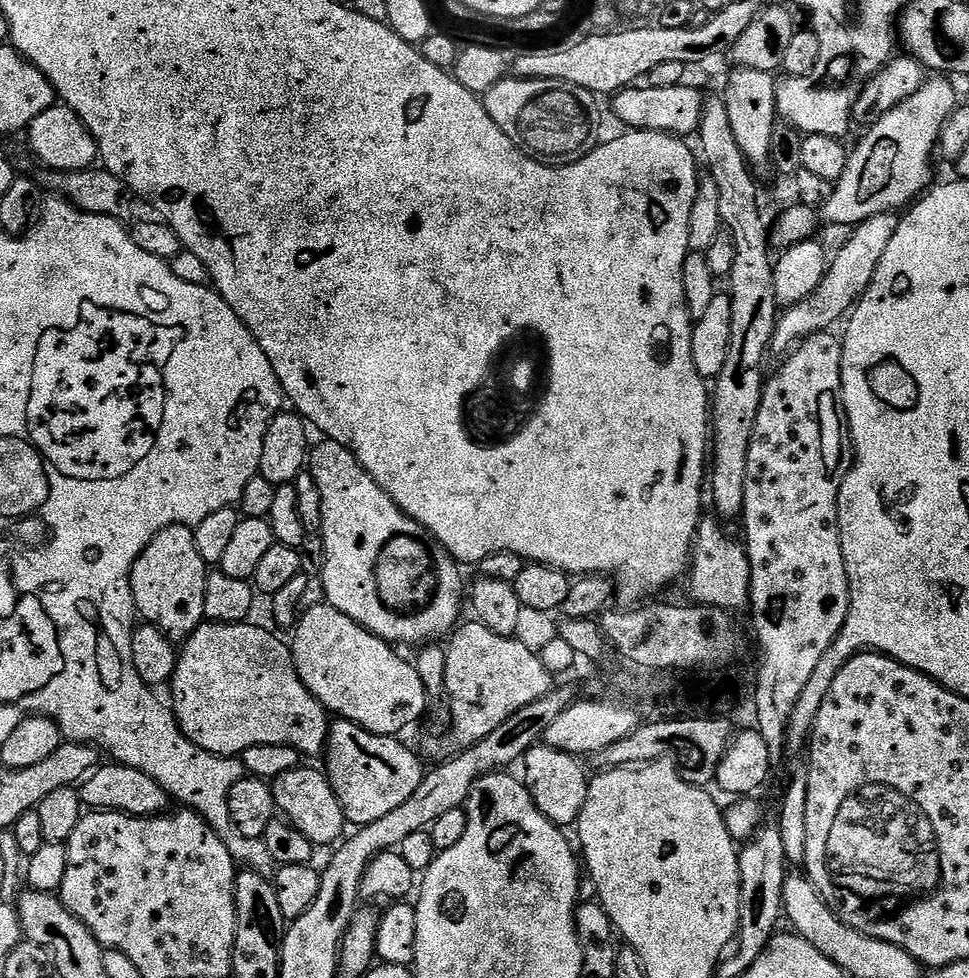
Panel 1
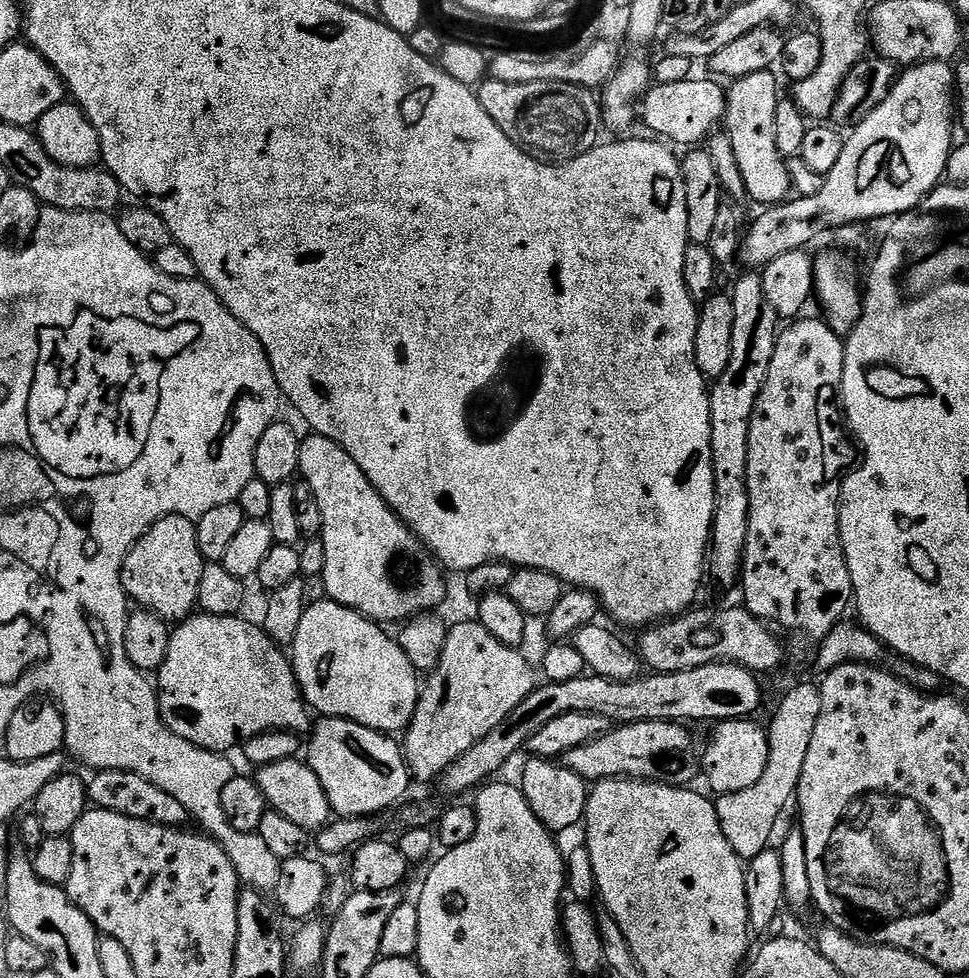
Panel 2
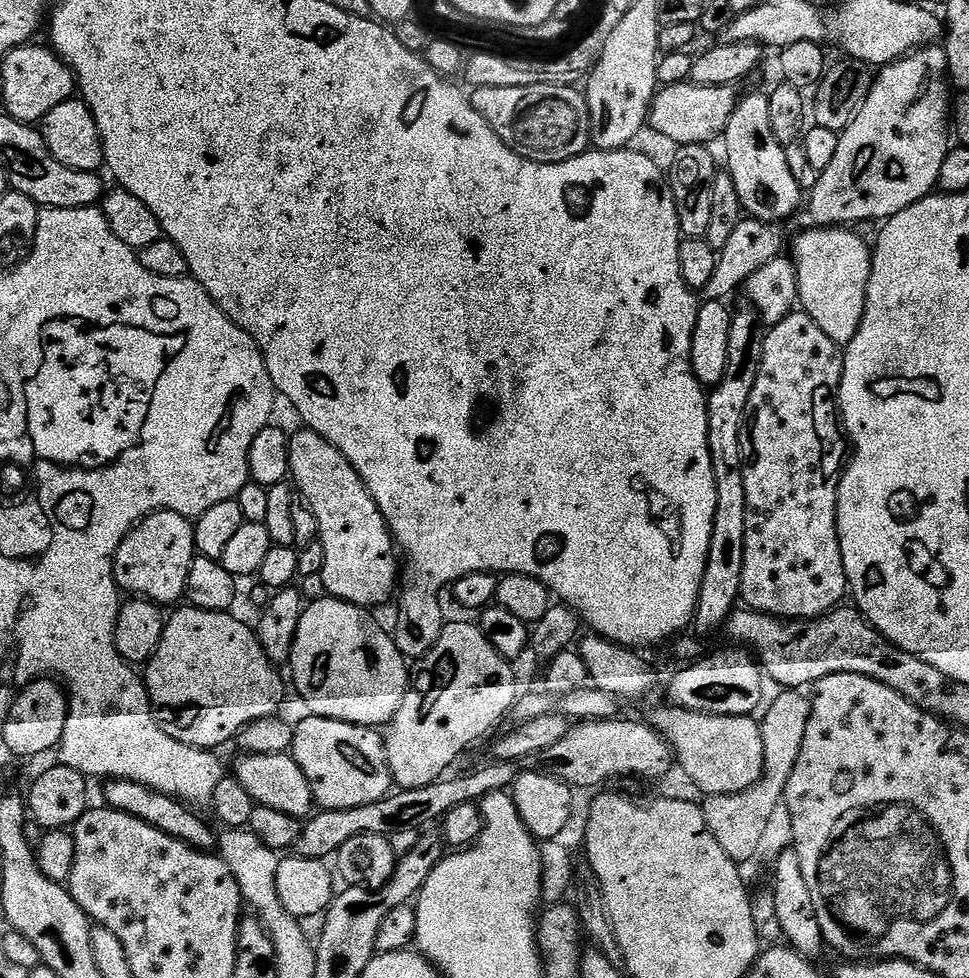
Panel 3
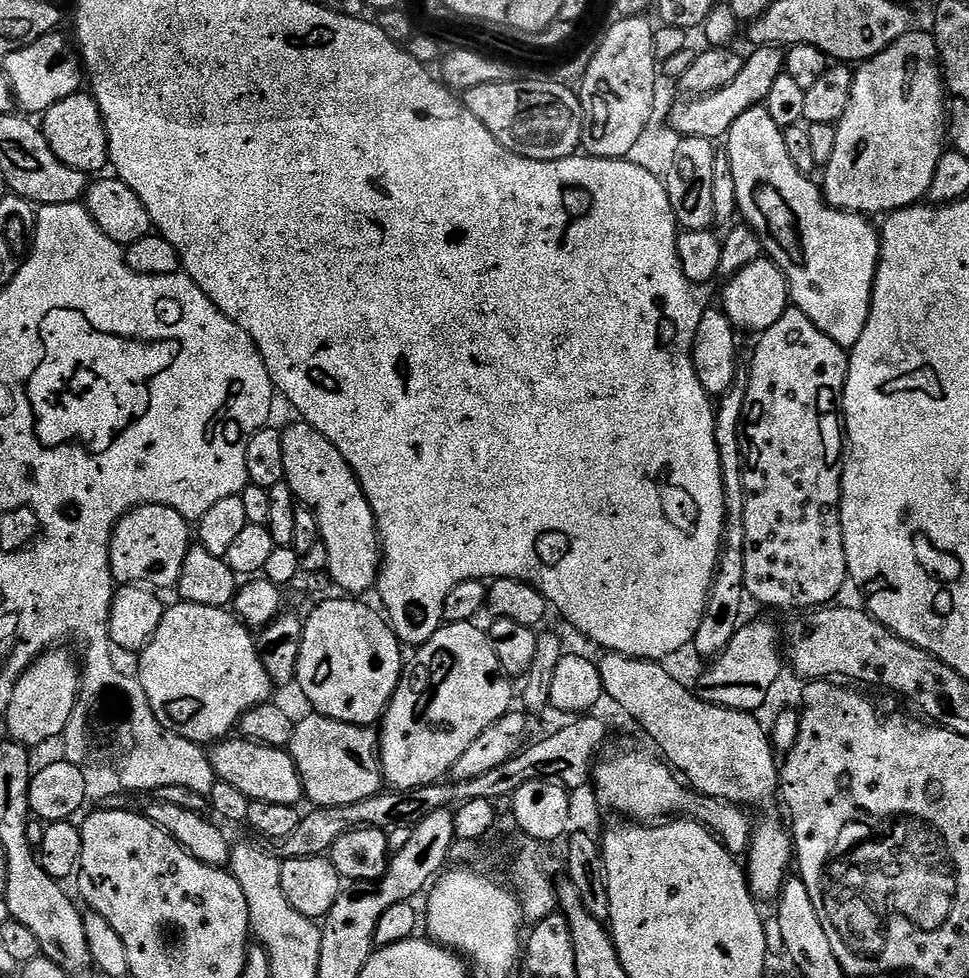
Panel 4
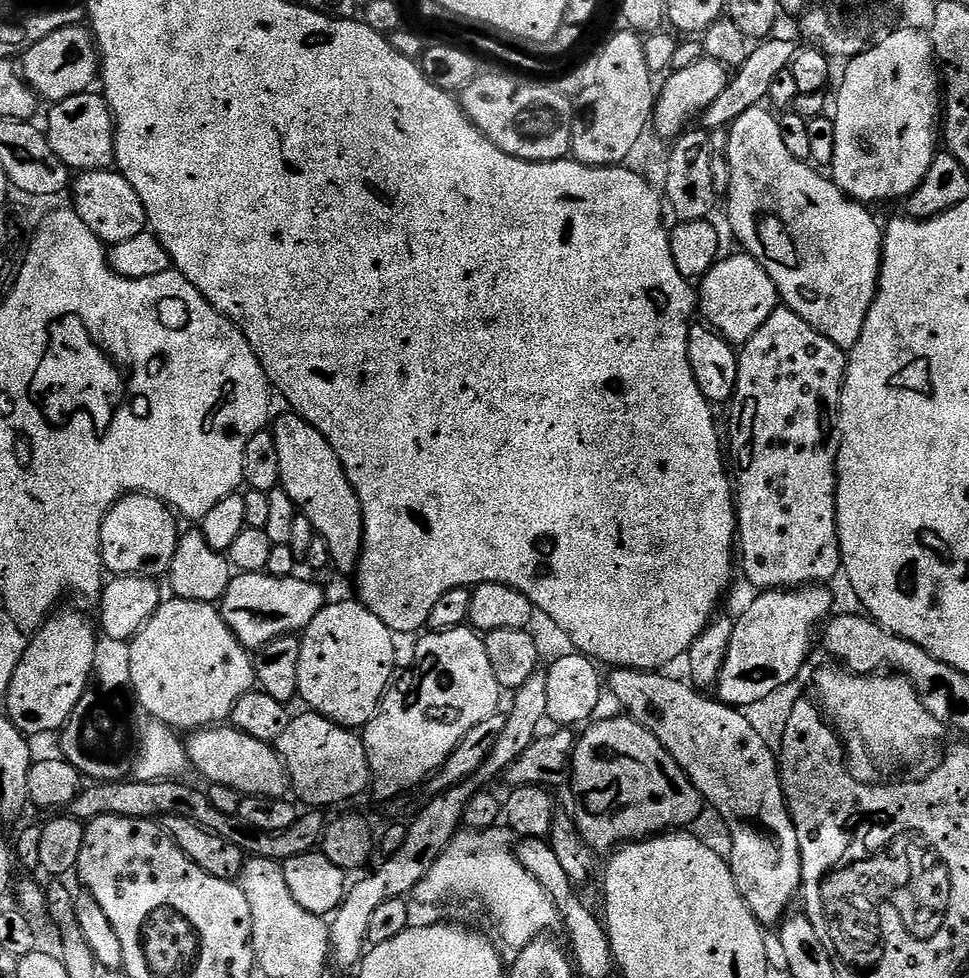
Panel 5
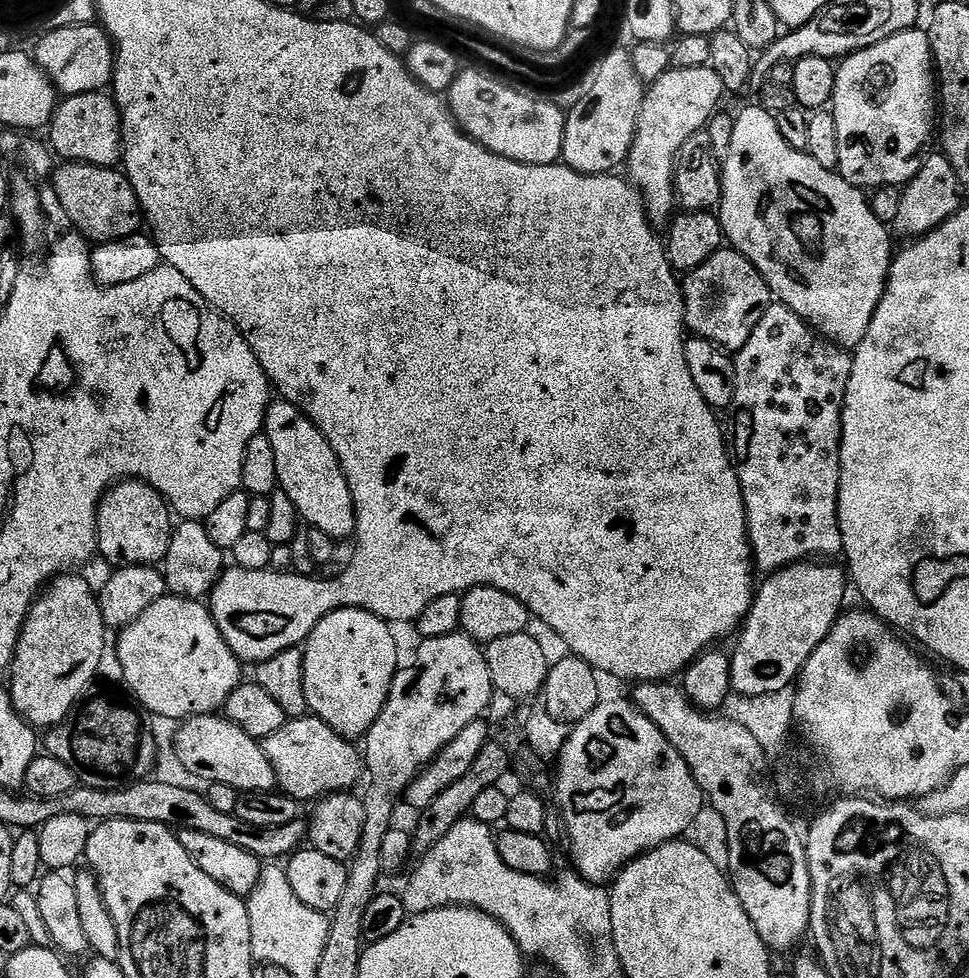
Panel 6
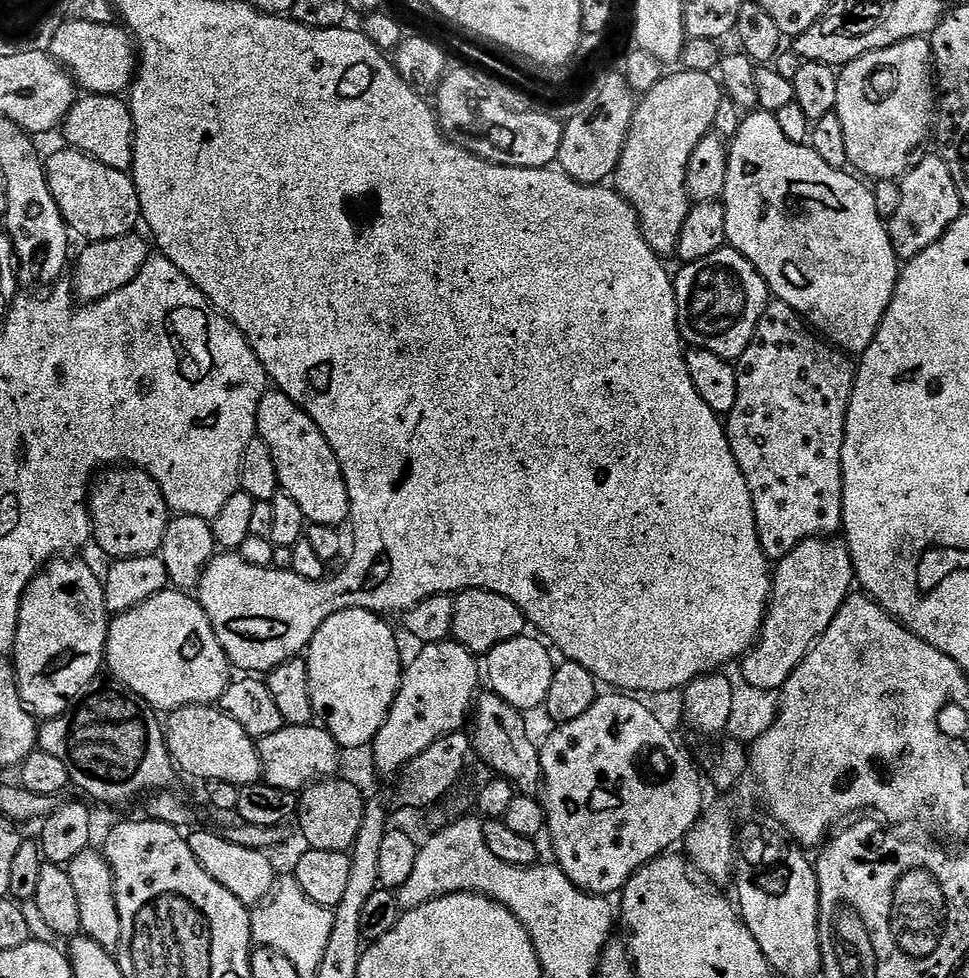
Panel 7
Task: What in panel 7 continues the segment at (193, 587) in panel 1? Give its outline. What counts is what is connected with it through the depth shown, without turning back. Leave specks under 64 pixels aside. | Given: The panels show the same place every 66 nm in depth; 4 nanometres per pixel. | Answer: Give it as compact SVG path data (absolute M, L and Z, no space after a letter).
M129 467L127 470L105 471L93 483L88 497L88 517L92 520L94 544L97 544L106 555L112 556L108 558L118 561L126 558L157 555L162 546L162 538L166 534L170 509L158 482L154 482L154 478L150 478L150 474L143 468Z

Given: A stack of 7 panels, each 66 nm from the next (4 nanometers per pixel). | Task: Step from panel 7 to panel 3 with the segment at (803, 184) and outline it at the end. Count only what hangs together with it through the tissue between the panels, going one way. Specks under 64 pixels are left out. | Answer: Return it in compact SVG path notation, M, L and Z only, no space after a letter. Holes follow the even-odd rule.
M762 91L756 92L739 101L734 114L724 131L722 145L728 151L726 171L732 176L737 187L738 198L743 211L751 219L762 220L765 224L784 222L787 216L801 211L802 190L790 174L790 165L786 162L785 145L774 138L774 126L770 126L770 106L768 97ZM848 226L809 228L790 244L790 259L796 265L798 278L799 307L841 346L847 346L858 334L872 273L873 249L856 232L859 231Z

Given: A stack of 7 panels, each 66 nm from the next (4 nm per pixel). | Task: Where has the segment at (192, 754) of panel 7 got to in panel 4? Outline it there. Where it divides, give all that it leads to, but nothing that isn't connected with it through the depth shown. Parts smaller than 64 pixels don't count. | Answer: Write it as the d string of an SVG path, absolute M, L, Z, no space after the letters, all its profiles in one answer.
M225 738L211 749L210 759L216 779L230 782L230 786L242 790L248 800L274 802L278 806L296 806L305 799L304 787L292 760L291 751L255 744L243 738Z

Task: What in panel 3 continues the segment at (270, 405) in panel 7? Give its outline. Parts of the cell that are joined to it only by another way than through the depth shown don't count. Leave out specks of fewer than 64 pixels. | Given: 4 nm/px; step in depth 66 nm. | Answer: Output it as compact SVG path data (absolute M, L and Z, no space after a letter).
M299 430L290 436L290 470L288 475L299 499L318 518L320 534L318 539L326 550L326 566L322 573L328 596L356 604L359 608L375 609L375 604L384 604L395 597L398 592L398 581L402 576L401 565L396 565L398 549L392 539L392 531L382 518L382 510L374 502L370 490L362 482L358 470L326 438L311 430Z

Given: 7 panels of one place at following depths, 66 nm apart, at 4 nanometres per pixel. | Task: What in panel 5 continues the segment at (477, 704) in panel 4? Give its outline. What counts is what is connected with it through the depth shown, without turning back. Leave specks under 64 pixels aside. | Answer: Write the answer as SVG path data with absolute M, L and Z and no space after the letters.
M465 626L445 632L429 631L427 635L421 635L421 640L416 644L416 665L389 687L380 702L380 709L362 729L370 773L370 792L381 802L403 797L420 783L421 787L444 765L452 751L466 738L466 734L474 730L474 726L486 722L501 711L502 689L498 678L494 678L494 666L490 666L490 654L486 654L481 633Z

